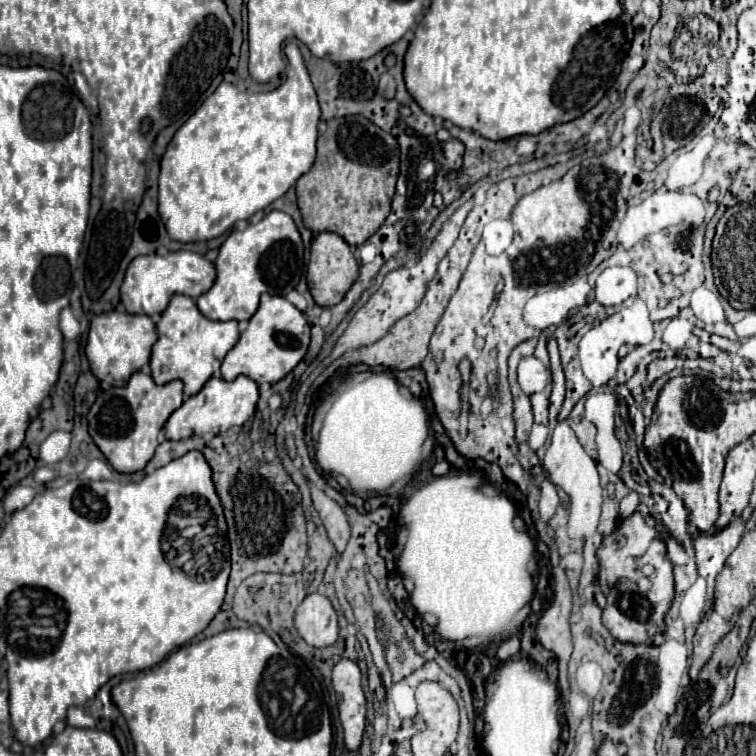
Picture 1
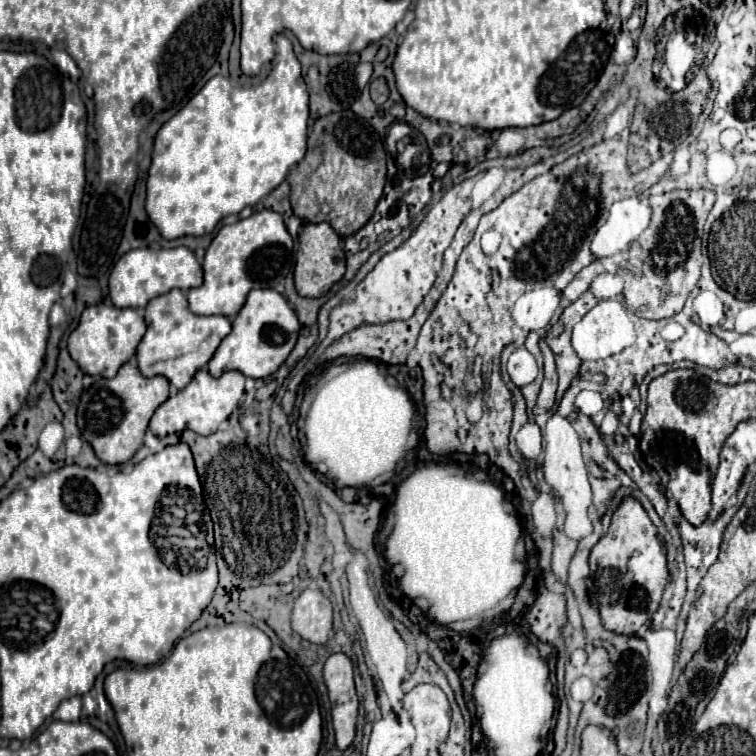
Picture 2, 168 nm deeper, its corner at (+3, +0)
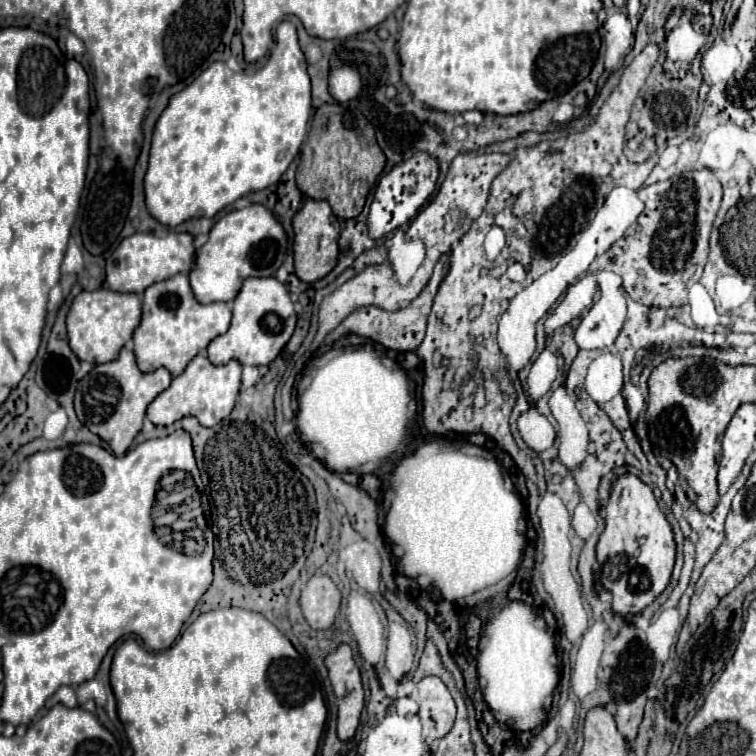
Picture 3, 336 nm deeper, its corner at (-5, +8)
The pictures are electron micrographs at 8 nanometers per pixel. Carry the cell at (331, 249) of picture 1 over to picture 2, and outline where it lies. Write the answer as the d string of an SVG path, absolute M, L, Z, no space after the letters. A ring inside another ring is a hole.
M326 222L304 224L296 254L296 268L294 268L296 292L306 298L320 298L344 276L344 272L346 272L346 256L342 250L342 238Z

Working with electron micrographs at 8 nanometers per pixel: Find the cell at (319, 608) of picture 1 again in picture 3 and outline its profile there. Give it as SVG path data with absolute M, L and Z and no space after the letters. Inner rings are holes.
M316 574L308 580L306 588L300 596L300 606L306 622L316 628L324 630L334 624L334 618L340 608L340 590L326 574Z

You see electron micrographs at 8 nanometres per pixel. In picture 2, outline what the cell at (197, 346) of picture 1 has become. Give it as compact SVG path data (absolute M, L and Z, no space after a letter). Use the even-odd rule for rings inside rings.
M170 290L164 296L150 300L146 306L146 334L138 344L136 358L144 376L166 376L172 388L182 390L194 374L210 362L222 338L230 334L230 320L224 316L196 316L188 310L188 300L182 290Z

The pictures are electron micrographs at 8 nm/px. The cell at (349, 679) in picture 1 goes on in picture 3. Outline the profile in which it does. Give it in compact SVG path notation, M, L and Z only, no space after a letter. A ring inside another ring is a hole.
M340 644L332 654L328 654L324 664L338 698L338 738L350 740L360 724L360 712L364 708L360 670L352 658L348 644Z

